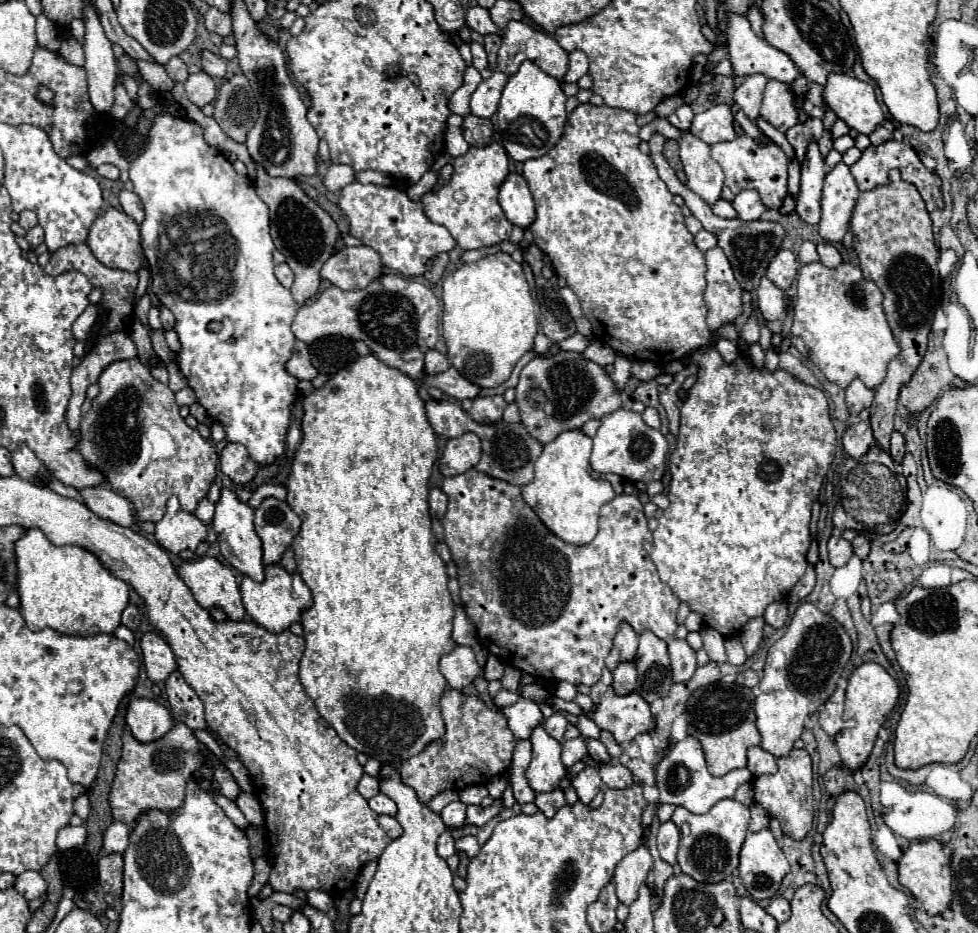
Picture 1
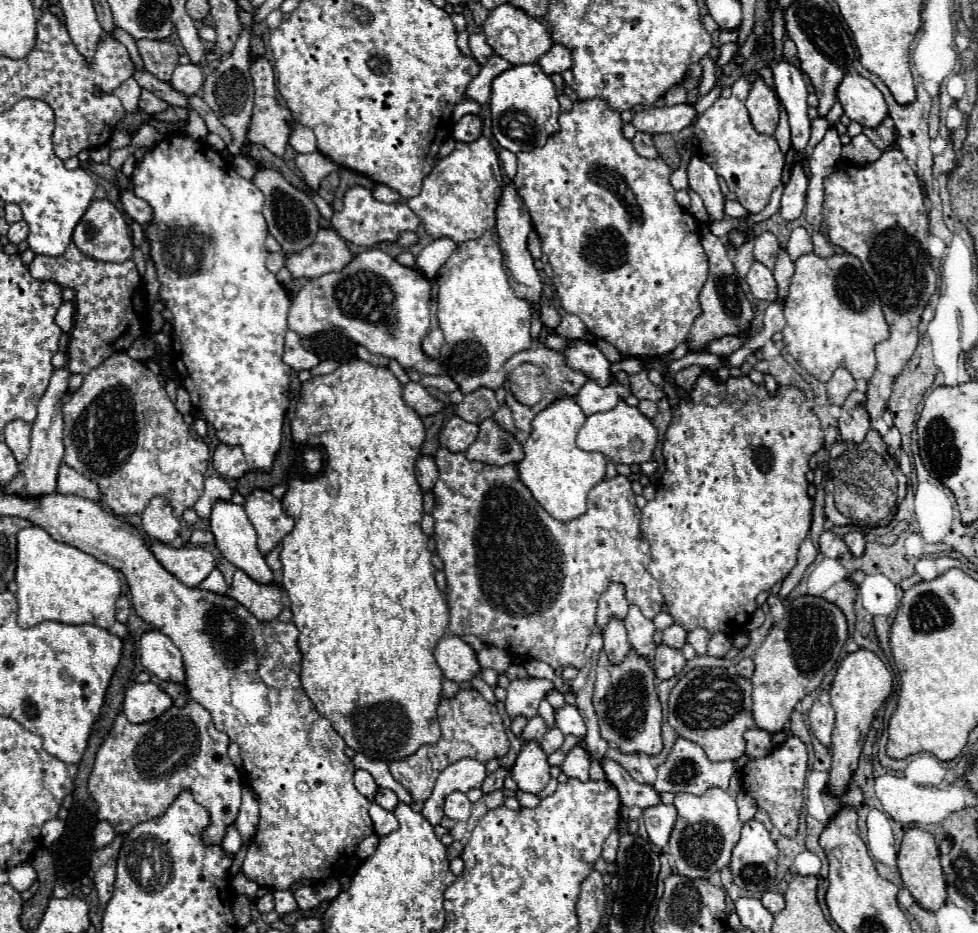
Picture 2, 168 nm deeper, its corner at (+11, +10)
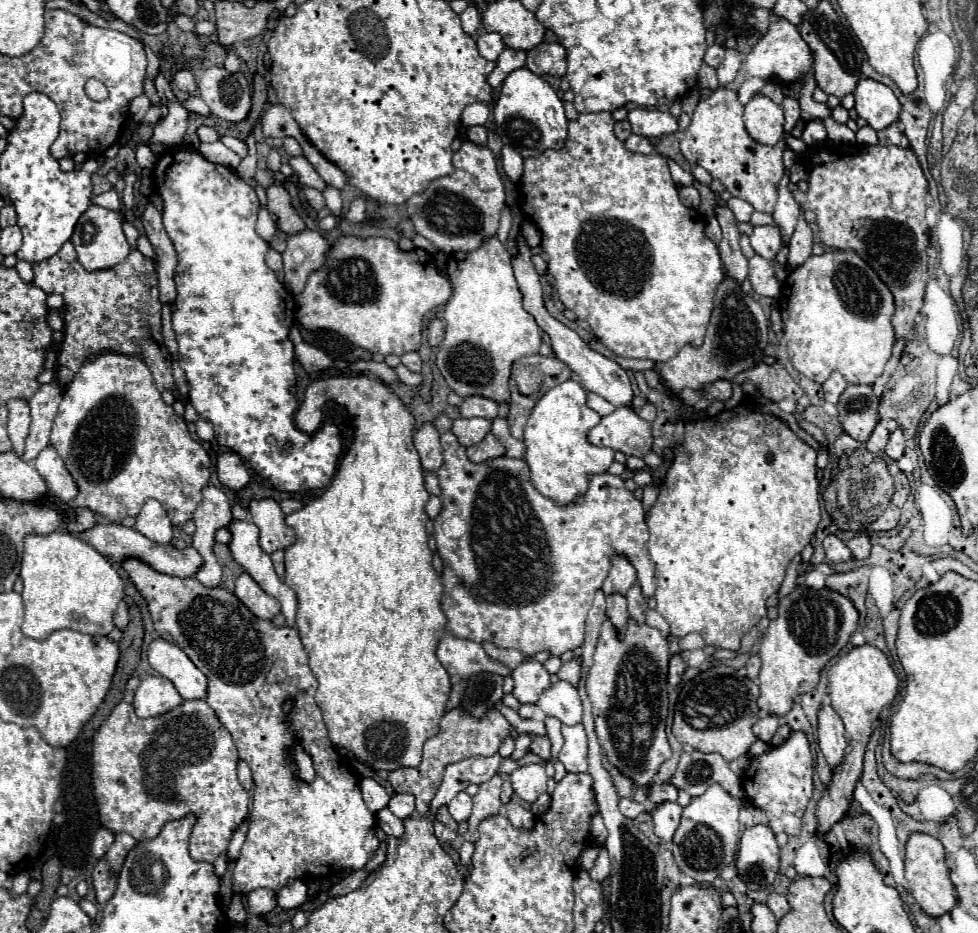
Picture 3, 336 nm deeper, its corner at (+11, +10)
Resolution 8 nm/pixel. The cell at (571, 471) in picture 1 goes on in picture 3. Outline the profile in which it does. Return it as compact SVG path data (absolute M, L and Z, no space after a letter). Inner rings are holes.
M574 380L554 386L538 400L524 428L524 460L530 468L530 482L542 496L560 506L568 506L588 490L590 476L610 468L614 450L586 442L586 432L598 422L600 416L586 406L586 392Z

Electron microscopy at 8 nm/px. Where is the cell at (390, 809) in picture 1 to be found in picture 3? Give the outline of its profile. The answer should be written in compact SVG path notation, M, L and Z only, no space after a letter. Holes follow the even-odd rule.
M394 794L388 802L388 808L398 816L398 818L408 818L414 814L414 796L412 794Z

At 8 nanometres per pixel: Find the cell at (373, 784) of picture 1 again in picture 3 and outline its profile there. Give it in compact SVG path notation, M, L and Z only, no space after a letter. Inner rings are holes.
M362 778L360 780L360 788L362 788L362 796L364 796L364 802L366 806L376 814L378 810L386 808L388 806L388 800L390 800L390 794L372 778Z

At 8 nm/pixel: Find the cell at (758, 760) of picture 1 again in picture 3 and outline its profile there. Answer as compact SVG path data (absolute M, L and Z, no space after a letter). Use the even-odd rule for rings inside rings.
M762 714L760 718L758 718L758 722L754 724L754 734L756 734L756 738L758 740L762 740L762 742L770 742L772 740L772 736L776 734L776 730L778 730L778 726L780 726L780 720L778 720L778 716L770 716L770 714Z

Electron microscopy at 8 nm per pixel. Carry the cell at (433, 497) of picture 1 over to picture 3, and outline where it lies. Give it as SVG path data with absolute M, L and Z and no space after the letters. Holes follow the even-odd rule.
M424 424L414 432L414 446L420 454L420 464L424 472L436 474L442 464L442 446L438 440L438 432L432 424Z

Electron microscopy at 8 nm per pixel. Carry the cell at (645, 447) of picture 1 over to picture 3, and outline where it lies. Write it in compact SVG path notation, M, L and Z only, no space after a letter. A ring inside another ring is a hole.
M618 406L588 432L588 442L644 458L652 450L652 426L630 406Z

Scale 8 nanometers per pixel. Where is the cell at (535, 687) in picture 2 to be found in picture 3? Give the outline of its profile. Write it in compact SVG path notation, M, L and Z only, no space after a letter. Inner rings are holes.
M524 660L512 672L512 678L514 678L512 694L520 704L536 704L536 700L540 698L540 692L544 692L544 688L552 684L550 674L544 670L540 662L534 662L534 660Z

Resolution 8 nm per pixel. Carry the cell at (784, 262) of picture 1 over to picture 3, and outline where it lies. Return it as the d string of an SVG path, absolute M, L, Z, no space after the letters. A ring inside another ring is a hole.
M754 226L750 242L752 242L754 252L764 256L770 262L774 262L774 258L778 256L778 252L782 248L782 236L780 236L778 228L774 228L774 226Z

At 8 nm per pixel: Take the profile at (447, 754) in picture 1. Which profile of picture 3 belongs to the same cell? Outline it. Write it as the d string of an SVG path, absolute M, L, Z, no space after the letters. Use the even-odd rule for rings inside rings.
M452 708L442 716L440 732L424 744L424 754L422 754L420 766L396 768L388 774L388 782L392 784L394 792L412 794L416 798L416 812L420 816L424 816L428 812L430 800L434 798L434 794L442 782L442 774L448 764L460 762L470 756L494 756L498 752L502 740L508 734L510 734L510 724L496 708L492 708L492 712L486 712L484 716L480 716L480 720L476 720L474 716L468 716L468 712L464 712L464 708Z

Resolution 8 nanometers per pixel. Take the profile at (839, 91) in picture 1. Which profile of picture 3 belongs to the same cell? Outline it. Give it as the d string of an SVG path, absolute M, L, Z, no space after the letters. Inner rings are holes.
M862 76L854 90L854 98L854 110L874 130L882 130L898 120L900 102L888 86Z

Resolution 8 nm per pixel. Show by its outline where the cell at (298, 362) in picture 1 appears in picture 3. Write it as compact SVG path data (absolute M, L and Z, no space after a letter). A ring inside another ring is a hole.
M292 326L292 328L290 328L288 338L290 338L292 344L294 344L296 360L302 364L302 368L304 368L306 372L318 372L318 370L326 370L326 368L332 366L332 360L330 360L322 350L306 344L306 342L300 338L298 326Z

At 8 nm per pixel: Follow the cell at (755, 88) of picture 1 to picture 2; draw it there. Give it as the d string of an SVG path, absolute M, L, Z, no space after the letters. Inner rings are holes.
M740 76L732 84L730 98L718 98L696 122L694 128L694 152L698 158L708 162L718 176L728 184L728 190L736 194L736 200L748 212L762 212L770 200L772 190L782 182L782 172L786 166L786 156L780 150L774 136L758 134L752 128L750 116L746 112L746 96L750 92L750 82Z

